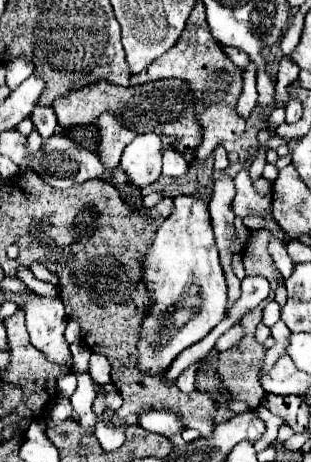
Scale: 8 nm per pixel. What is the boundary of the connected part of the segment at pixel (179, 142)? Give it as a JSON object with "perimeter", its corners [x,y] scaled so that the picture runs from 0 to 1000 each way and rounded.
{"perimeter":[[[531,169],[473,177],[453,186],[363,186],[344,173],[312,173],[260,195],[228,195],[209,208],[183,212],[170,221],[190,273],[222,277],[241,268],[299,268],[325,242],[363,238],[389,242],[376,247],[402,273],[441,281],[441,286],[498,286],[518,294],[518,303],[537,316],[563,316],[582,333],[614,333],[653,303],[646,268],[627,251],[627,212],[621,195],[601,177],[576,169]]]}

